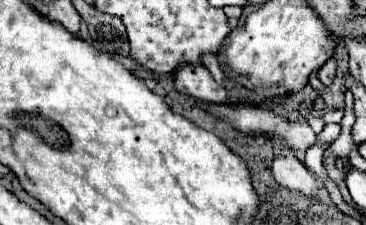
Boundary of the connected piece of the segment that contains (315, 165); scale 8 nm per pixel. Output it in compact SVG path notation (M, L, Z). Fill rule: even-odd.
M316 138L314 148L310 148L310 150L306 152L306 160L304 160L304 164L306 164L318 178L326 176L326 170L324 170L324 166L322 166L322 152L324 152L326 146L328 146L328 142L322 142L320 138Z

